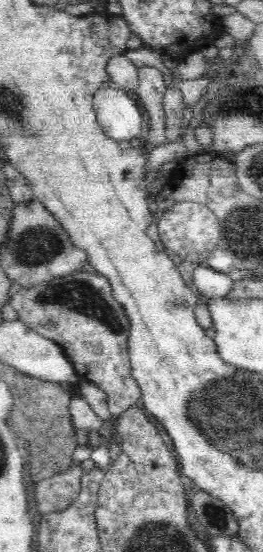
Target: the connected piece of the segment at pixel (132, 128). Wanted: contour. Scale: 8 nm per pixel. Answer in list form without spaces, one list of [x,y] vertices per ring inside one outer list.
[[[116,86],[101,88],[93,95],[96,118],[104,133],[115,141],[131,141],[139,137],[143,115],[131,93]]]

